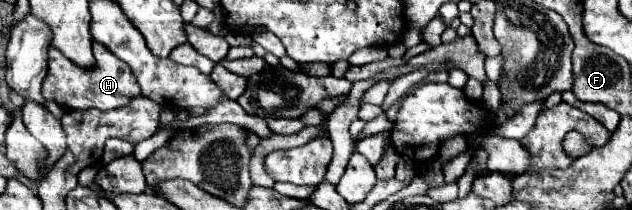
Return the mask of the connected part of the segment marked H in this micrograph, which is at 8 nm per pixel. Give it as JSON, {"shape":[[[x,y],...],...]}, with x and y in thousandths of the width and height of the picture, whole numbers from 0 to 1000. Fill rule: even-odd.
{"shape":[[[147,205],[147,252],[153,281],[153,310],[147,329],[128,329],[116,310],[116,290],[103,281],[103,262],[93,233],[78,233],[78,338],[68,386],[68,462],[74,481],[87,481],[100,519],[185,519],[204,500],[204,481],[217,452],[223,452],[217,376],[210,367],[204,310],[198,310],[191,281],[185,281],[166,214]]]}

